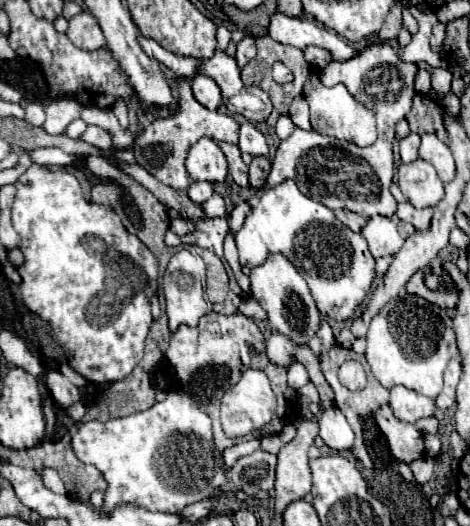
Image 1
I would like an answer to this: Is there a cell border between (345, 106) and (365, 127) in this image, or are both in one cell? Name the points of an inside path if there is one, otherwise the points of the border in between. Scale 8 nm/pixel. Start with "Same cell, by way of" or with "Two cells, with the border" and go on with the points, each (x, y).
Same cell, by way of (357, 116)

